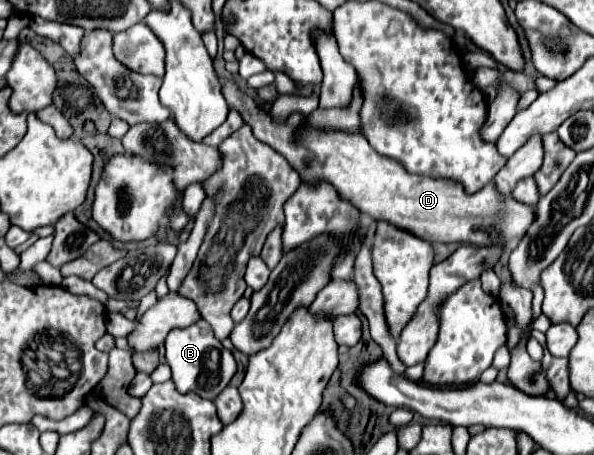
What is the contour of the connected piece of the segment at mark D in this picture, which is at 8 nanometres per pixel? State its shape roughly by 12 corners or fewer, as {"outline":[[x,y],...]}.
{"outline":[[226,102],[304,182],[422,240],[510,248],[534,206],[408,172],[362,134]]}

